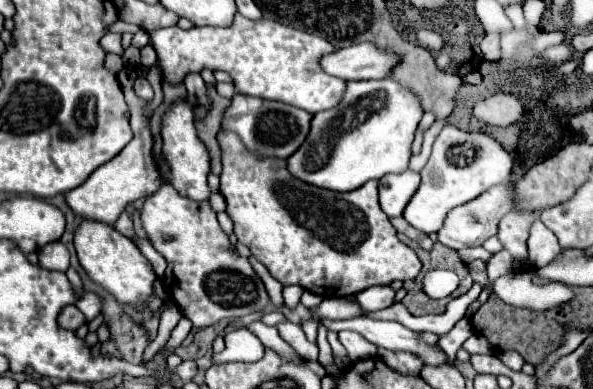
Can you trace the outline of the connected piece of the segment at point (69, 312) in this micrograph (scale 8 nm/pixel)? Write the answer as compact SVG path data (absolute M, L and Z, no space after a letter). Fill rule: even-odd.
M72 304L70 306L64 306L60 310L60 314L58 314L58 324L64 330L78 330L84 322L86 322L84 320L84 314L76 306L72 306Z

